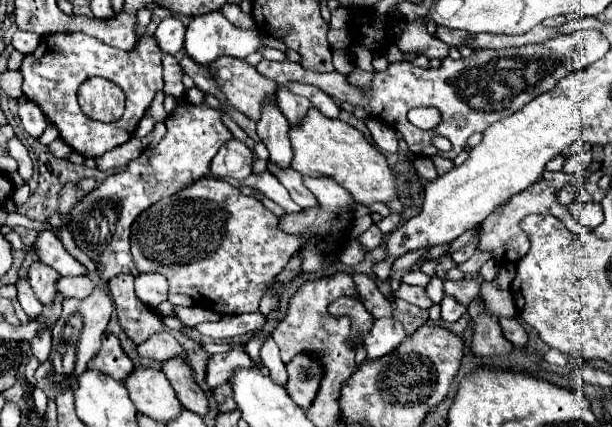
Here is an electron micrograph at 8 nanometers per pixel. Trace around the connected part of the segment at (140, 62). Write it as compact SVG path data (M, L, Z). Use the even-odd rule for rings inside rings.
M54 33L46 35L34 53L26 55L20 71L24 75L22 91L28 101L40 107L46 113L48 121L58 129L60 137L80 155L84 157L100 157L106 151L126 143L134 131L138 121L144 117L154 93L164 87L162 81L162 51L158 49L154 37L140 37L136 49L132 53L114 49L96 41L96 37L88 37L86 33ZM90 77L106 77L124 89L126 109L124 115L112 125L90 121L88 115L82 113L78 105L76 91Z

